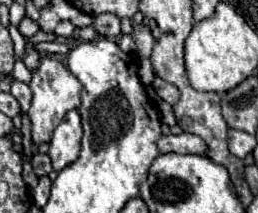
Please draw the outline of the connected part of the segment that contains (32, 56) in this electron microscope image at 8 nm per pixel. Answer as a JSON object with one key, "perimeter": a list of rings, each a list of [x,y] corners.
{"perimeter":[[[27,43],[23,55],[23,62],[30,71],[37,68],[40,59],[40,54],[35,50],[34,46],[32,43]]]}

